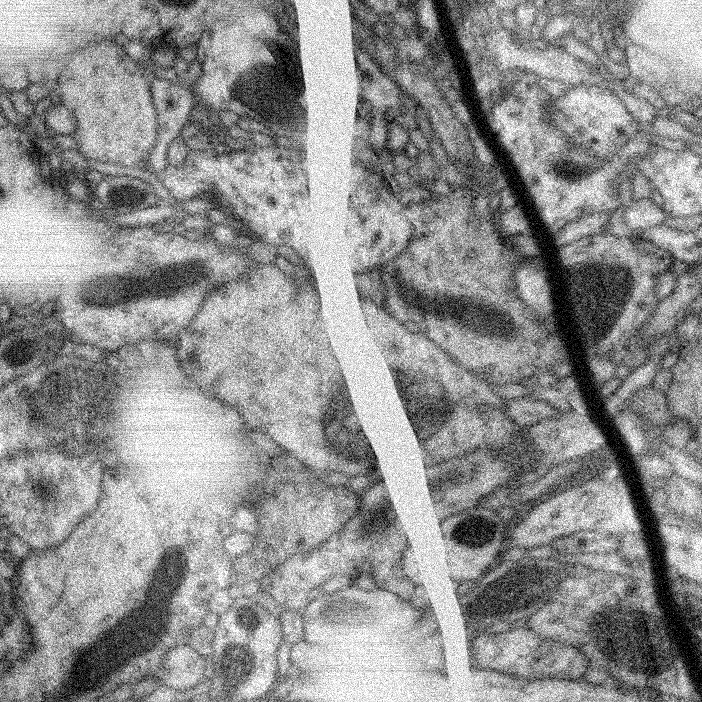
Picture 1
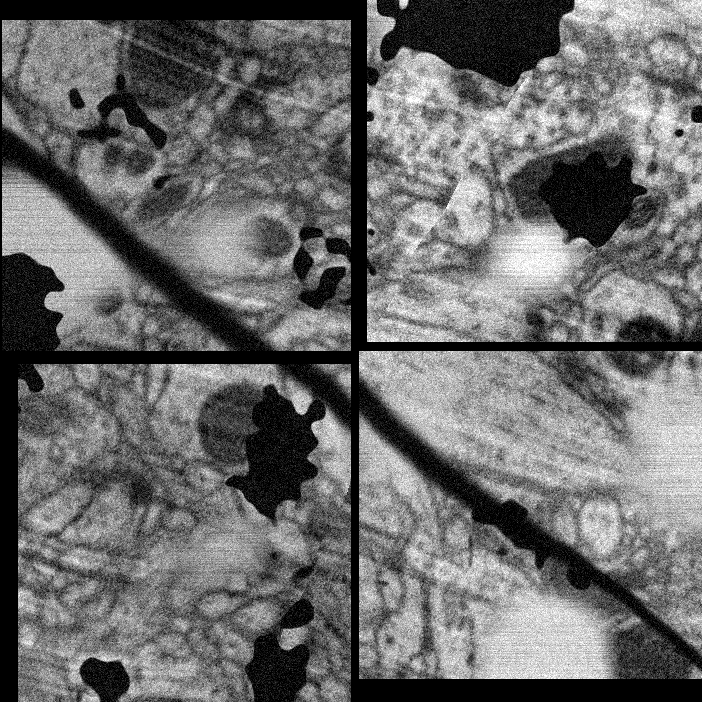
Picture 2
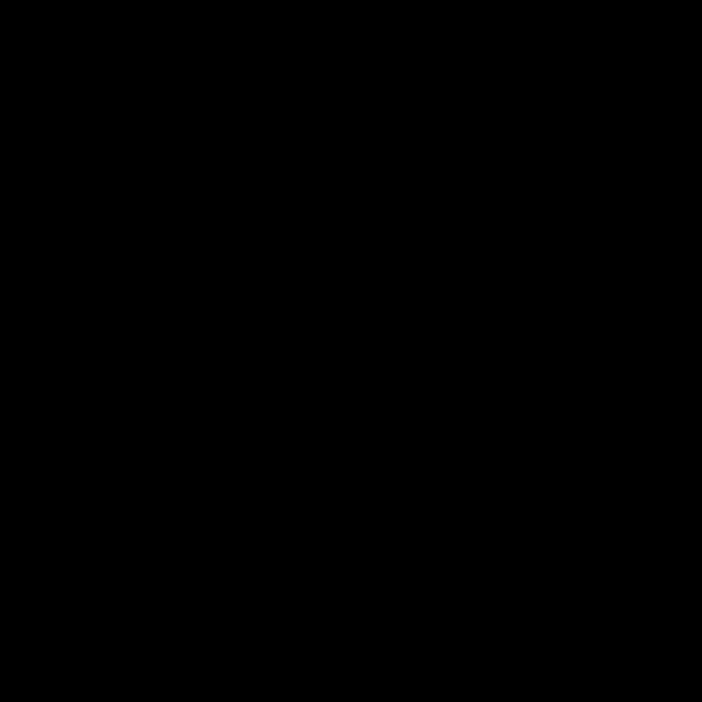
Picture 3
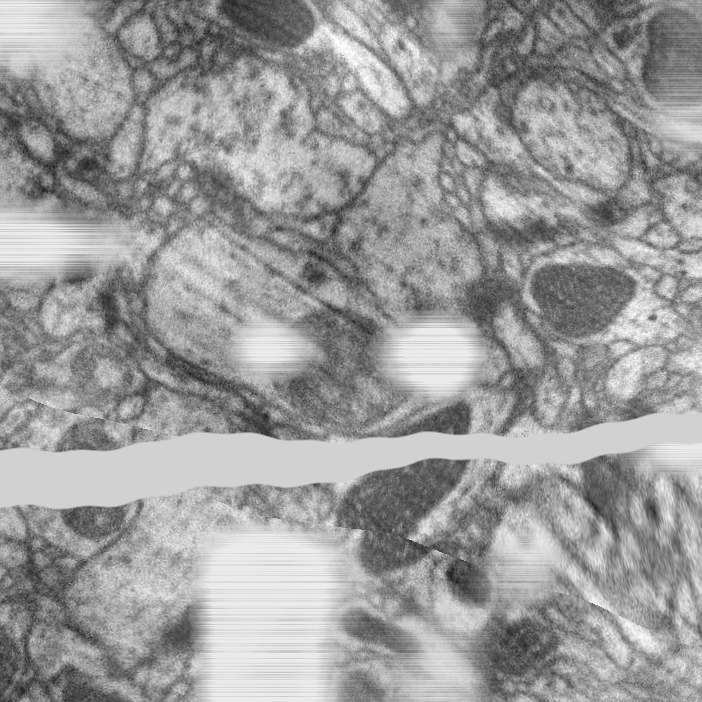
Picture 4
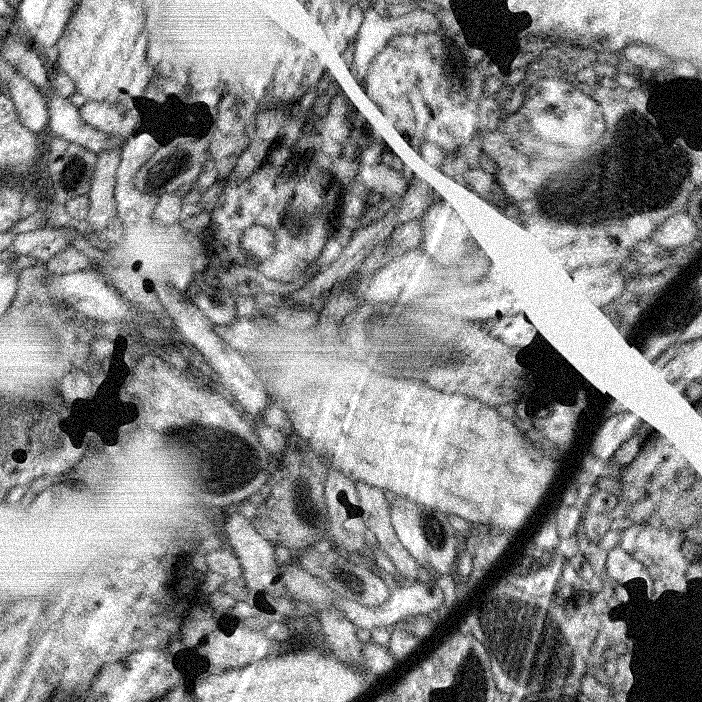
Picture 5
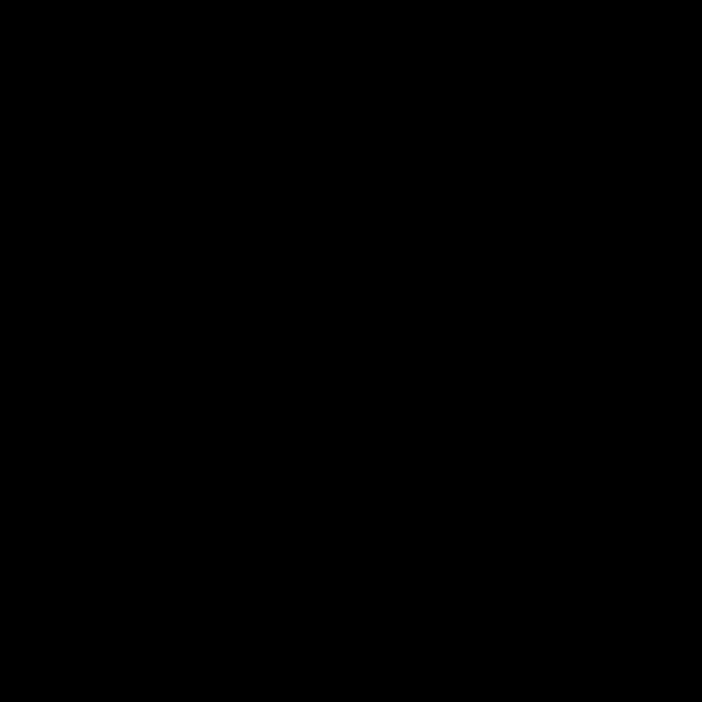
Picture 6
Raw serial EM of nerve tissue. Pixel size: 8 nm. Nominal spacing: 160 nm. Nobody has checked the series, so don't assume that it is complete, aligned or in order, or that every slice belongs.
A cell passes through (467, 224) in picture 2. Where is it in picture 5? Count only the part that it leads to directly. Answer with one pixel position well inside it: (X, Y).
(447, 235)

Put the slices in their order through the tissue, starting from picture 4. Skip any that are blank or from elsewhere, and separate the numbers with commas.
4, 1, 5, 2

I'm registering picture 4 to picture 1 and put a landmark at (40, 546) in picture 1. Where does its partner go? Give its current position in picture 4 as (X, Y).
(81, 561)

